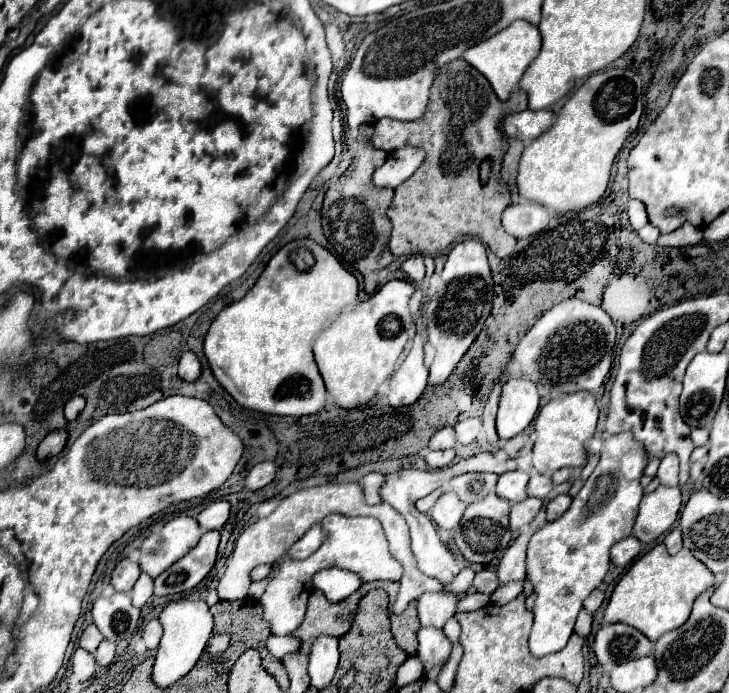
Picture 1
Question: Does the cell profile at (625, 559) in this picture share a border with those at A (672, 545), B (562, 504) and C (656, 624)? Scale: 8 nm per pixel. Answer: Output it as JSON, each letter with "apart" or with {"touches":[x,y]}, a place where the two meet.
{"A":"apart","B":"apart","C":{"touches":[635,559]}}

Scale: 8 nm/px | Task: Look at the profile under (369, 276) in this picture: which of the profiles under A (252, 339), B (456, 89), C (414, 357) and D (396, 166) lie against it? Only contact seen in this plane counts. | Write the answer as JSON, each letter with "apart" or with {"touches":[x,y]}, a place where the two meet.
{"A":{"touches":[339,260]},"B":{"touches":[391,225]},"C":"apart","D":{"touches":[374,172]}}

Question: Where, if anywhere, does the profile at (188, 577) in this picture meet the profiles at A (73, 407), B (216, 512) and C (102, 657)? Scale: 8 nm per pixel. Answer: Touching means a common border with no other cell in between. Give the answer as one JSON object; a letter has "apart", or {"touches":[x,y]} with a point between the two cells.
{"A":"apart","B":{"touches":[212,529]},"C":"apart"}

